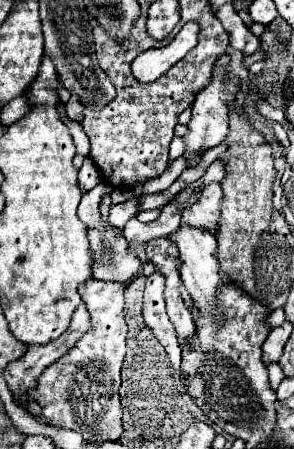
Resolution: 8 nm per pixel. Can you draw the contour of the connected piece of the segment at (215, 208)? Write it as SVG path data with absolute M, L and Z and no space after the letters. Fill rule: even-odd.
M220 183L204 185L202 193L198 195L198 201L194 201L194 205L188 205L182 211L182 223L190 225L190 227L216 229L216 225L220 221L220 201L222 201Z

